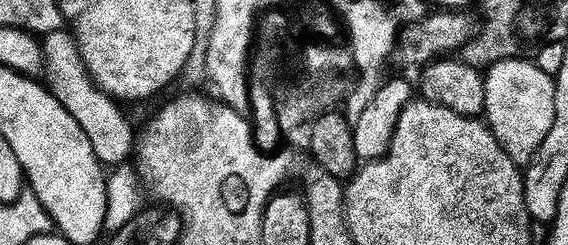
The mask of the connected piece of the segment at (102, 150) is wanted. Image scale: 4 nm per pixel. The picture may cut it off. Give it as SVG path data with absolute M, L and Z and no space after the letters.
M65 28L44 33L41 38L43 78L47 90L65 106L74 121L85 131L89 144L99 162L105 166L126 163L134 151L134 127L125 119L122 108L106 92L97 88L80 58L74 35Z

